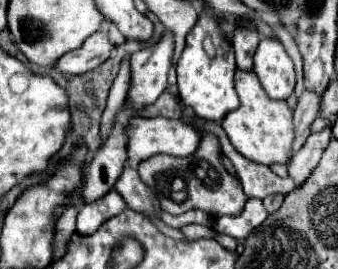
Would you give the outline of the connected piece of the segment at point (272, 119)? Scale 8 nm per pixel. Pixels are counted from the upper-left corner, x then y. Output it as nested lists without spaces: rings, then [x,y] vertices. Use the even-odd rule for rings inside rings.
[[[237,71],[235,73],[235,89],[237,89],[241,107],[237,111],[233,111],[233,115],[227,115],[221,121],[221,127],[227,133],[231,145],[245,159],[249,159],[253,163],[261,163],[267,167],[271,167],[273,163],[287,165],[291,151],[293,151],[293,139],[295,139],[293,111],[289,109],[289,105],[285,101],[269,99],[253,71],[251,73]]]

